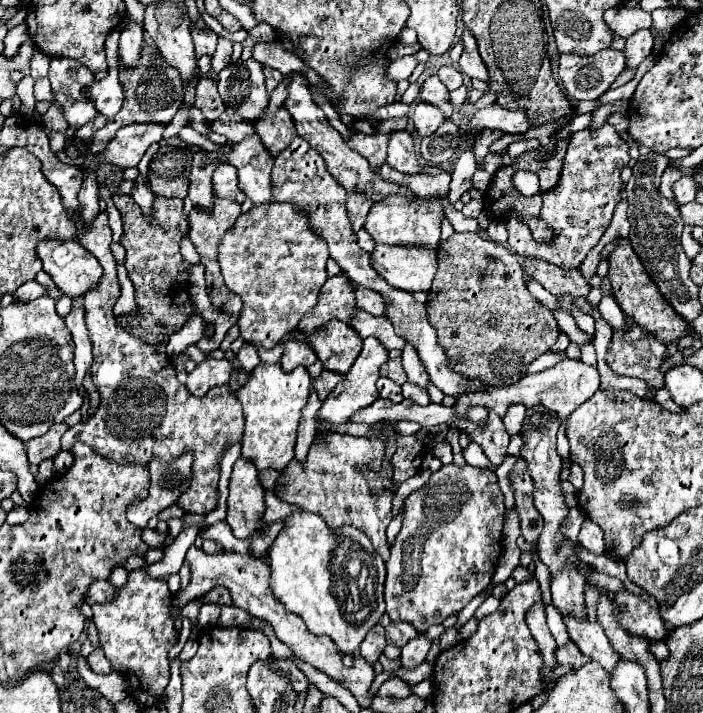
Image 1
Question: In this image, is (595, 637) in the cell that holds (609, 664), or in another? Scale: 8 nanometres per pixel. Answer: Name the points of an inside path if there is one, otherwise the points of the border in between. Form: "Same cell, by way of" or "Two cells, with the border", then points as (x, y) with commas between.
Same cell, by way of (608, 651)

